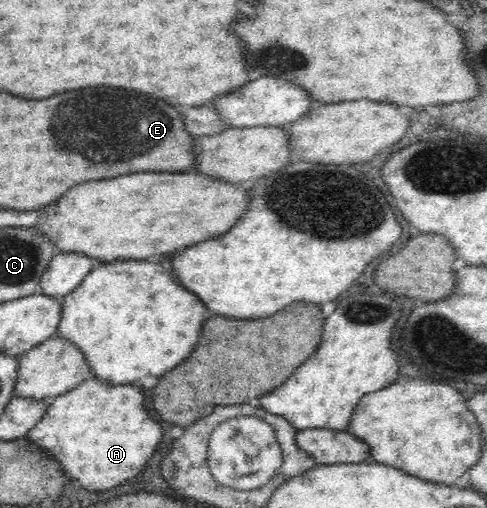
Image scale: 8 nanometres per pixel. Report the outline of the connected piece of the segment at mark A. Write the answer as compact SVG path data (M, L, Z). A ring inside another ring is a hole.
M91 377L71 391L56 396L43 419L27 433L31 442L57 459L65 473L71 473L71 477L79 479L81 485L89 491L107 491L137 477L147 467L149 459L155 455L159 443L163 441L163 427L151 419L145 409L145 393L141 391L143 387L125 385L111 387L107 382Z

